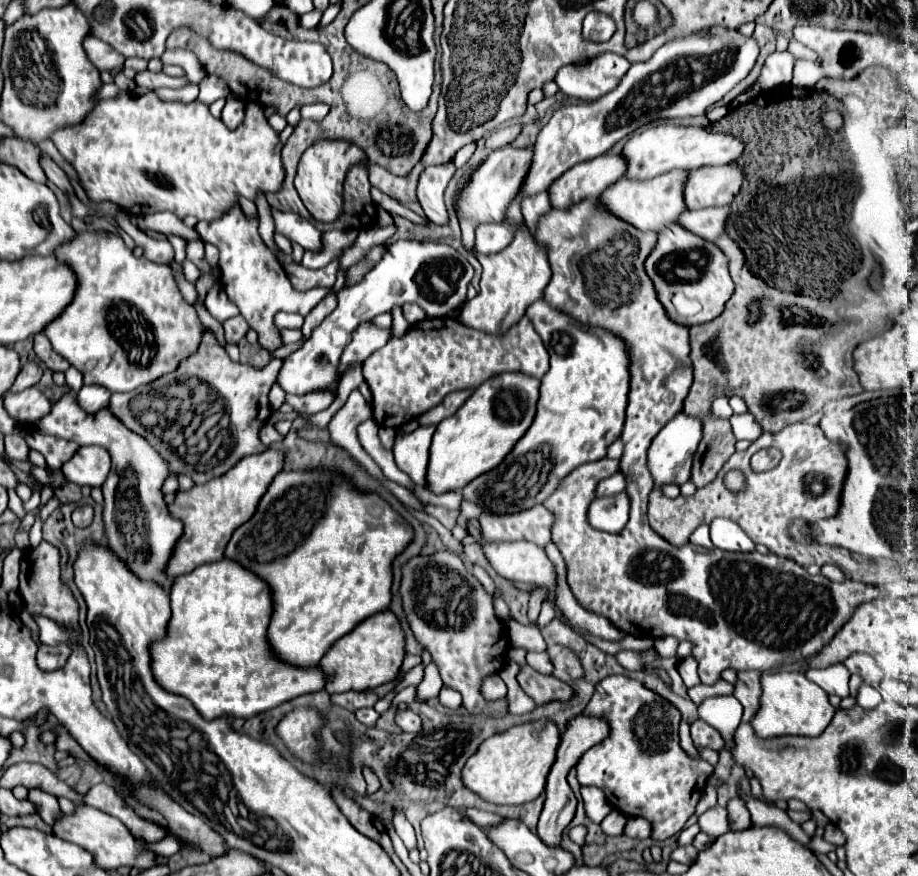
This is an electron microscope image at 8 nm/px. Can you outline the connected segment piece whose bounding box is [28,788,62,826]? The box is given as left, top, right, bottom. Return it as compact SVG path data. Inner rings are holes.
M32 788L30 794L28 794L28 798L32 798L36 806L40 806L40 812L38 812L38 814L42 816L42 820L44 820L46 824L54 826L54 824L60 820L62 810L60 810L60 806L58 806L58 798L56 798L56 796L44 792L42 788Z

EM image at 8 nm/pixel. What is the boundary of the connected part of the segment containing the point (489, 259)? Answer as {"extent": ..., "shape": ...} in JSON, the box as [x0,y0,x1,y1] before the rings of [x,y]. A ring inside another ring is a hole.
{"extent":[458,226,552,334],"shape":[[[522,226],[518,228],[512,244],[506,246],[496,256],[480,256],[477,250],[474,254],[484,268],[480,292],[472,300],[464,302],[462,308],[464,318],[460,314],[458,320],[474,330],[482,330],[488,334],[506,334],[526,314],[526,308],[542,298],[542,292],[550,282],[552,270],[546,258],[546,250],[538,246],[536,240],[530,236],[528,228]]]}

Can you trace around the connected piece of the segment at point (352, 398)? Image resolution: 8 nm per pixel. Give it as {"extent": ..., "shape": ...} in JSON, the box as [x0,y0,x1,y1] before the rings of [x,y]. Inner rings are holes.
{"extent":[328,388,420,508],"shape":[[[354,388],[346,400],[346,404],[338,410],[338,414],[332,418],[328,430],[330,430],[330,438],[332,442],[336,442],[338,446],[342,446],[344,450],[348,450],[364,468],[366,472],[376,478],[382,486],[386,486],[392,494],[396,494],[404,504],[410,504],[414,508],[420,508],[416,504],[416,498],[412,494],[408,494],[406,488],[402,488],[400,484],[394,484],[392,480],[386,480],[386,476],[382,476],[382,470],[378,468],[378,464],[374,464],[374,460],[370,460],[370,456],[366,454],[366,450],[360,446],[358,436],[356,436],[356,426],[370,418],[372,410],[366,406],[364,396],[360,394],[358,388]]]}

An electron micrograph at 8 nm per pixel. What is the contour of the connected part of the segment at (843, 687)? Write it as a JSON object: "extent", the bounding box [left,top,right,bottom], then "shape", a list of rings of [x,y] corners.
{"extent":[806,664,850,698],"shape":[[[834,664],[830,668],[810,668],[806,676],[828,694],[836,694],[840,698],[846,698],[850,694],[850,672],[842,664]]]}

